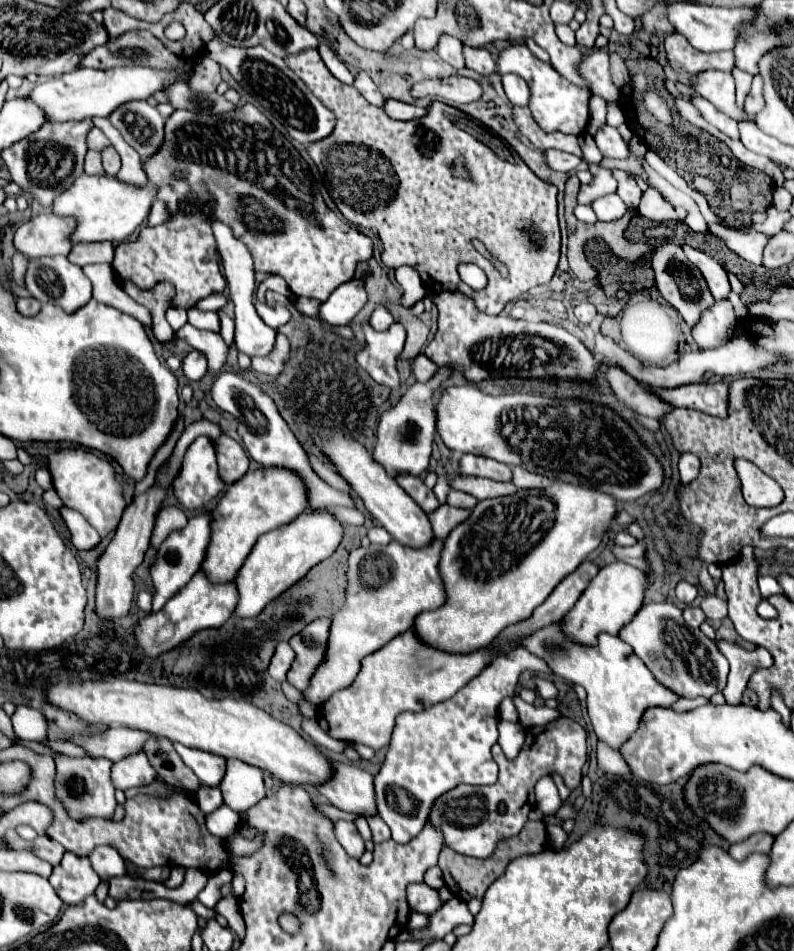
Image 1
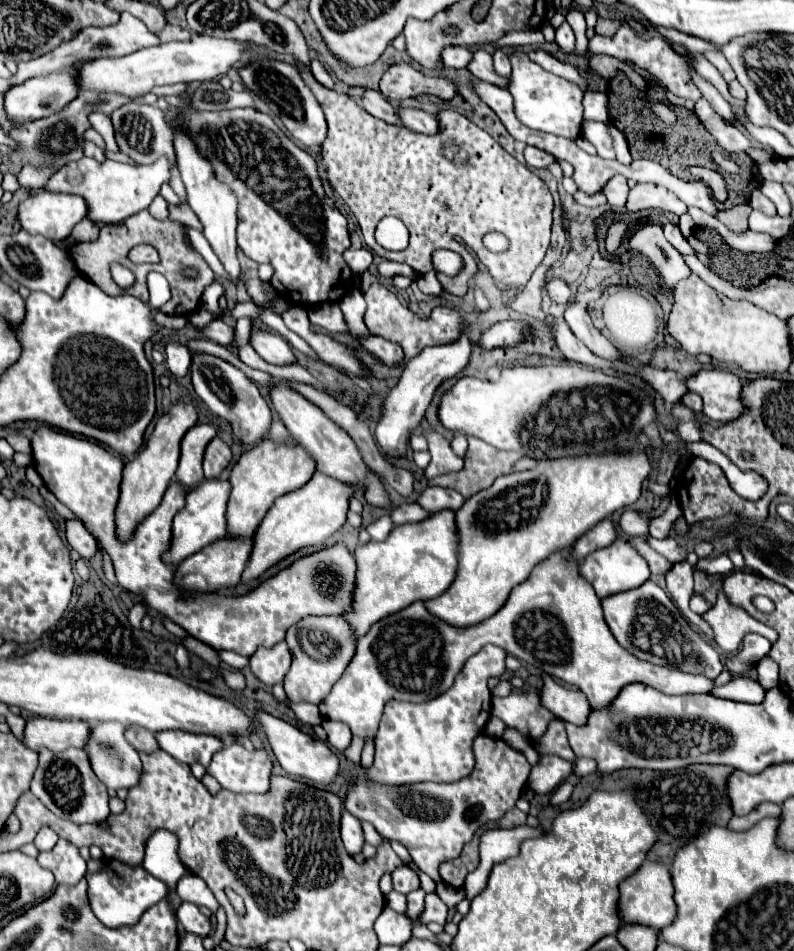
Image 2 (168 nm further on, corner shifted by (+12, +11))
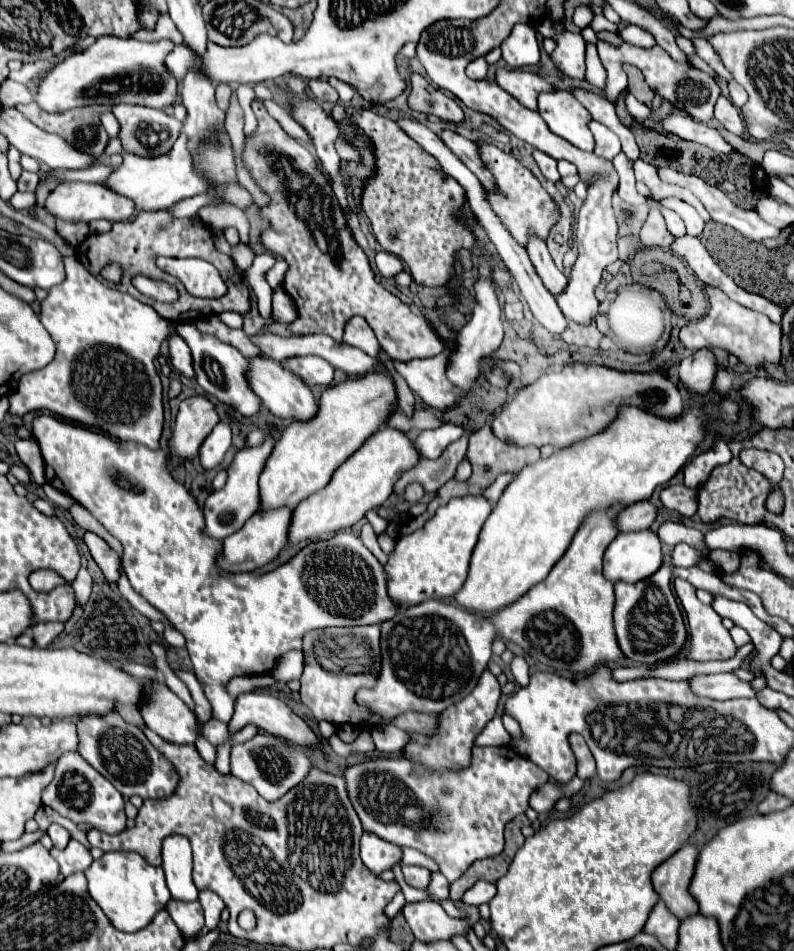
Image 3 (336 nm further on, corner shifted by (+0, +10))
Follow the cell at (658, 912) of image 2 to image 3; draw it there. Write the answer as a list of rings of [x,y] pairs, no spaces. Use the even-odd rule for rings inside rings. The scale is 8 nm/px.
[[[686,843],[652,873],[654,889],[660,893],[668,909],[672,909],[672,913],[676,913],[680,919],[698,913],[698,901],[688,893],[698,853],[700,849],[696,845]]]

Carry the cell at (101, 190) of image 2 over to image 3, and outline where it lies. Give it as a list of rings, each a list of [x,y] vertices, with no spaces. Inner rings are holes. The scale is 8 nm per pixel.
[[[184,133],[176,139],[170,153],[164,153],[160,157],[140,157],[126,153],[124,163],[104,183],[108,183],[108,187],[114,189],[116,193],[136,201],[138,211],[166,209],[182,199],[200,195],[210,187],[210,181],[204,175],[200,175],[194,167],[194,157],[192,151],[188,149],[188,137]]]

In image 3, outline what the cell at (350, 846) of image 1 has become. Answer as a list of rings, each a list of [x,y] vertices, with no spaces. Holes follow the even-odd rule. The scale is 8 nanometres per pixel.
[[[364,833],[360,841],[360,855],[364,865],[374,873],[380,875],[384,871],[390,871],[394,865],[400,865],[402,861],[402,849],[382,841],[380,837],[372,837],[372,833]]]

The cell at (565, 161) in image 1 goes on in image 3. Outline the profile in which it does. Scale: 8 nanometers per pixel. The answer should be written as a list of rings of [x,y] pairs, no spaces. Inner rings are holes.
[[[534,151],[534,159],[536,159],[542,175],[544,175],[548,181],[556,183],[556,181],[560,179],[560,173],[558,173],[558,169],[556,169],[556,159],[544,155],[542,151]]]

